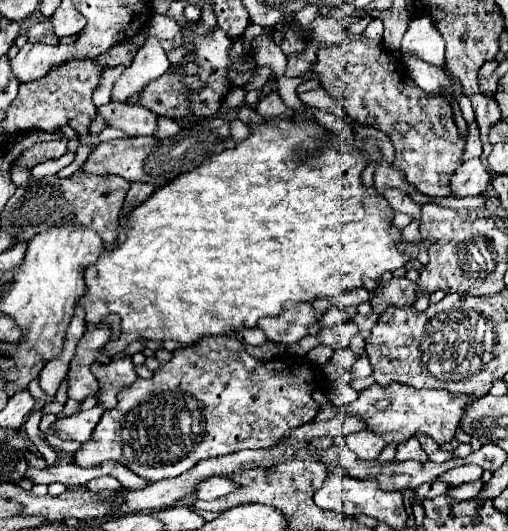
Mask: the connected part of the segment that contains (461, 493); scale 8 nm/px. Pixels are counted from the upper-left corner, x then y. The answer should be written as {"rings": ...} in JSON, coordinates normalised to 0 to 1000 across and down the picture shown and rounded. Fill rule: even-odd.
{"rings":[[[937,904],[923,910],[902,913],[902,917],[882,917],[878,932],[886,932],[894,944],[917,944],[917,940],[933,940],[945,921],[951,917],[949,904]]]}

